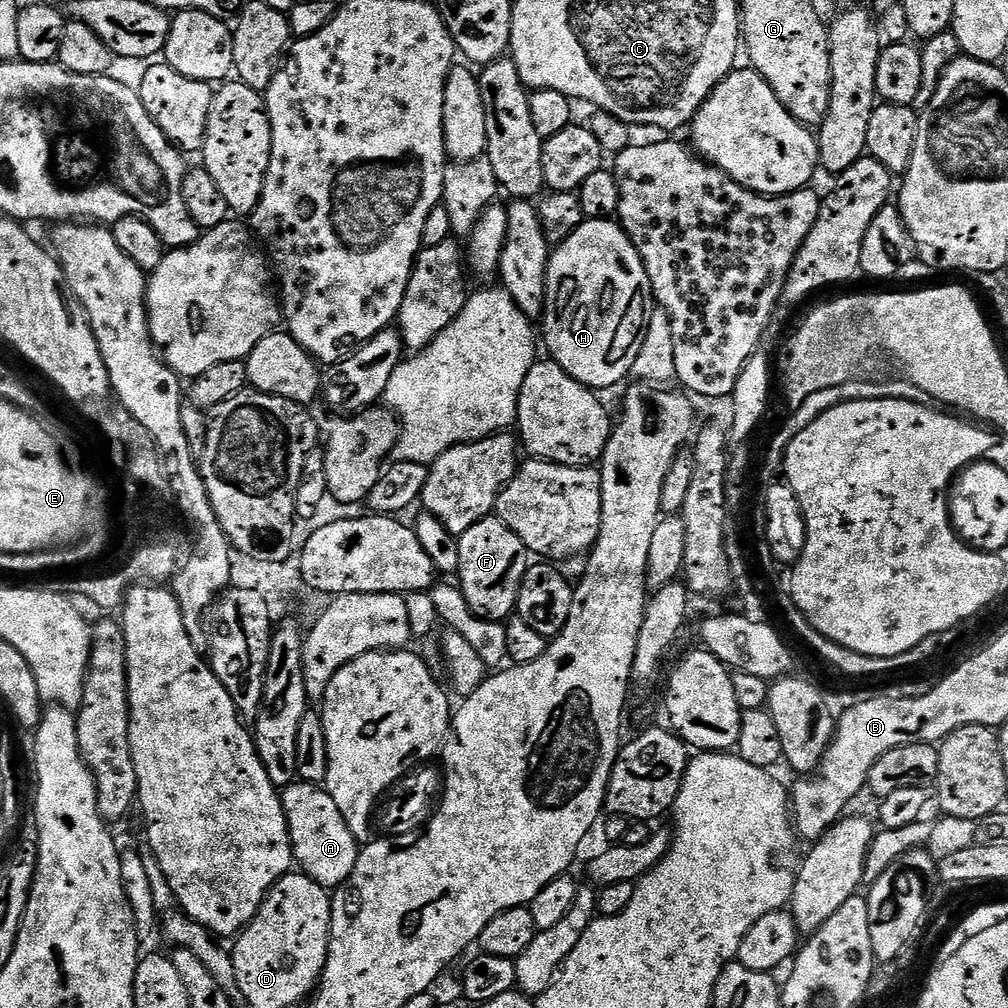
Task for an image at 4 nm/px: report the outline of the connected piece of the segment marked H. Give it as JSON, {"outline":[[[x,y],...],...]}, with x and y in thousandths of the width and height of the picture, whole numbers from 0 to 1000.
{"outline":[[[588,226],[591,226],[588,230],[572,232],[547,251],[544,260],[547,309],[542,313],[544,322],[540,333],[538,329],[538,341],[562,371],[583,385],[596,387],[628,372],[645,320],[643,301],[646,303],[649,295],[641,264],[618,226]]]}

